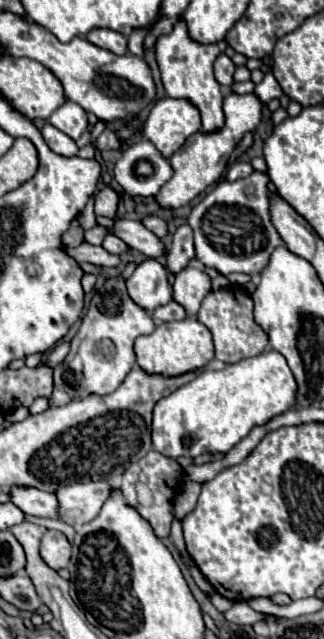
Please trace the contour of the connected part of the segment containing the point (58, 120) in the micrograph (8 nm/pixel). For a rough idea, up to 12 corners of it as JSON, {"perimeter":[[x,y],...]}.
{"perimeter":[[70,100],[52,112],[50,124],[78,140],[86,112]]}

